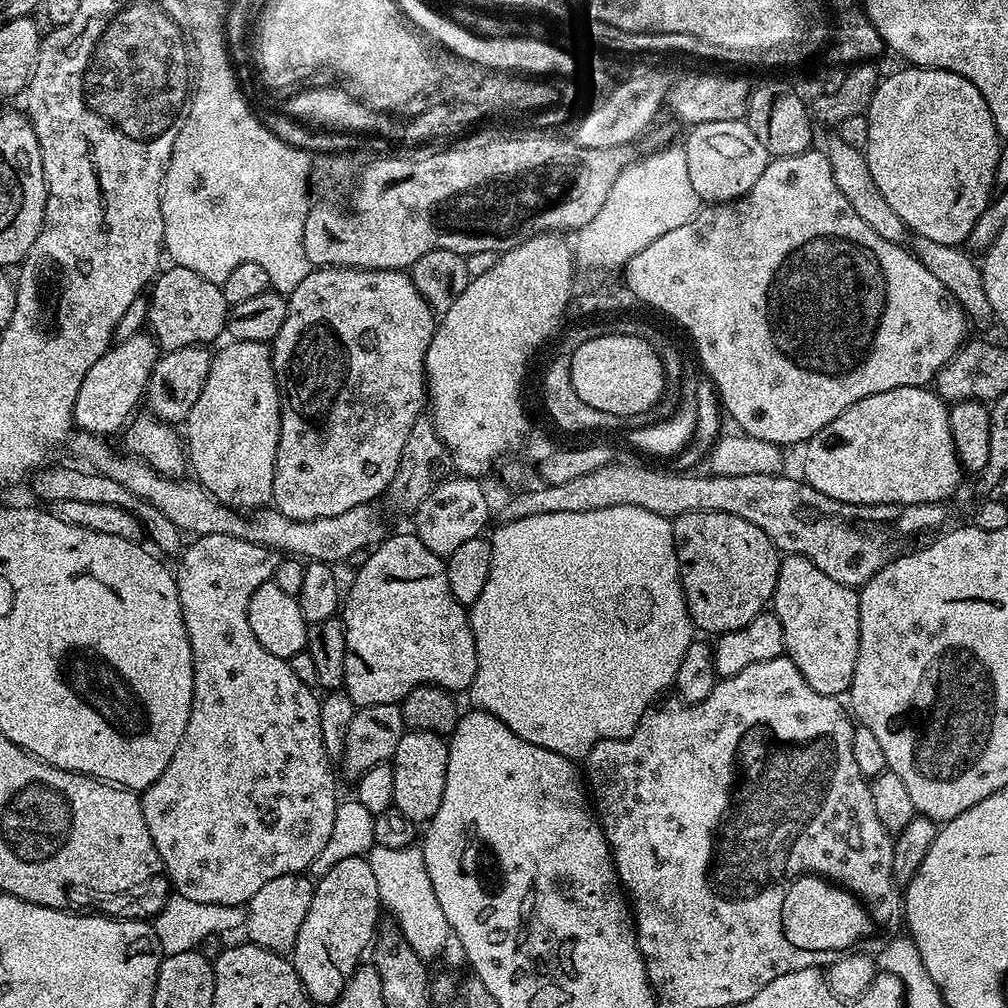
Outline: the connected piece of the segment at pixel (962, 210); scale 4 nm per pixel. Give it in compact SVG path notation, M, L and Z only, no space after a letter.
M904 66L901 72L892 72L888 77L886 75L879 81L873 90L872 100L868 104L866 111L868 117L868 146L866 155L870 174L874 174L874 183L878 190L882 190L886 202L890 202L890 207L894 209L894 214L902 218L902 222L908 227L909 233L921 236L922 238L931 238L934 242L943 244L963 245L968 239L968 235L982 217L989 201L993 199L994 189L996 188L996 167L998 166L998 154L1002 147L1002 137L996 131L996 123L990 114L990 106L986 106L986 98L978 94L978 86L974 82L966 82L953 72L947 72L941 68L917 68L915 66Z

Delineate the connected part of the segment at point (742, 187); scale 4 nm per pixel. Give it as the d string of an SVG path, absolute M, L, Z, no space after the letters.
M743 120L724 122L702 122L691 129L688 141L682 144L686 154L686 170L690 170L690 186L694 186L694 194L708 204L726 204L733 200L739 200L747 194L762 178L762 170L766 170L769 162L769 154L758 142L754 130Z

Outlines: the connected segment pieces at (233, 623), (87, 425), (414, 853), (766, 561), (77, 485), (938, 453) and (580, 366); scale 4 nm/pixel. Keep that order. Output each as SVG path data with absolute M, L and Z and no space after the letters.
M206 534L205 536L196 536L193 544L183 549L179 553L180 569L175 569L174 575L176 585L178 586L178 598L182 606L182 618L186 622L186 634L190 638L190 650L192 651L192 665L194 666L194 698L192 699L192 709L190 710L190 722L186 726L186 734L182 738L182 742L178 746L178 750L174 750L174 758L170 758L170 766L166 766L166 770L162 770L162 774L149 788L139 793L140 805L142 806L142 818L146 818L146 826L150 826L150 838L154 838L154 846L158 846L158 854L164 863L163 871L168 872L168 876L172 879L175 895L185 896L193 899L194 902L210 902L211 904L239 904L247 905L250 898L254 898L254 894L258 894L258 890L262 890L262 886L266 886L266 882L271 882L273 878L282 878L282 874L294 874L295 872L304 874L312 867L312 863L318 858L318 854L322 854L322 850L326 846L326 842L330 842L330 834L334 830L334 818L336 817L336 805L338 803L338 795L336 796L336 776L332 773L334 768L333 761L328 759L326 754L326 746L322 746L322 722L320 721L320 700L318 696L312 693L313 689L306 682L302 682L302 678L298 678L298 674L294 674L291 663L282 658L278 658L274 654L270 654L270 650L266 650L266 646L262 646L262 642L258 642L258 638L254 638L254 630L250 630L250 618L248 617L248 607L250 606L250 594L254 594L254 590L258 590L258 586L269 583L273 574L278 570L282 559L281 553L275 548L267 548L261 544L255 544L249 540L243 540L237 536L230 534Z
M141 334L134 338L116 340L108 352L102 354L98 362L90 366L90 370L86 370L86 378L82 378L72 415L75 427L79 431L89 432L91 436L105 438L111 437L111 432L119 433L137 411L136 403L145 399L148 379L161 355L161 349L151 335Z
M373 844L366 853L366 858L370 862L370 870L374 873L374 882L378 882L381 905L396 915L395 923L406 938L410 950L414 950L414 954L418 954L424 961L432 962L447 946L448 940L450 944L450 929L446 922L446 914L442 914L442 906L438 906L430 874L426 874L423 847L390 850L390 846Z
M687 512L672 520L672 533L686 606L699 631L733 632L769 607L782 556L754 522L721 512Z
M45 467L31 477L32 492L40 499L37 501L48 502L44 500L49 500L53 505L65 500L66 502L98 502L106 506L122 506L136 515L146 536L148 532L149 538L152 539L153 545L151 544L151 547L153 549L161 548L161 550L156 550L161 553L173 552L173 554L181 551L182 543L180 544L180 539L182 539L182 533L180 528L174 526L174 522L170 522L170 518L166 518L166 514L162 514L162 510L158 510L158 506L154 506L150 502L138 498L130 490L126 490L126 486L122 486L122 482L114 482L114 478L106 478L101 472L91 470L79 472L76 468L52 467Z
M902 386L854 402L834 422L822 426L803 445L803 479L826 498L851 504L918 504L947 501L956 492L962 469L950 434L949 405L931 387Z
M638 337L593 338L570 352L570 382L586 406L616 416L642 414L661 403L666 392L666 369L661 353Z

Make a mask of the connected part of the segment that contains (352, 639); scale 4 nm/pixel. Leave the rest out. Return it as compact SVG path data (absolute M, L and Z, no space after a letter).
M411 531L391 536L381 540L367 553L367 556L369 555L368 561L357 570L356 577L353 578L349 588L347 585L346 595L342 600L342 619L346 630L346 666L344 667L343 691L347 692L357 709L378 706L379 704L399 704L411 688L416 688L420 684L437 684L439 688L446 688L453 694L460 694L463 688L464 691L471 689L478 666L470 612L465 605L459 604L454 598L454 594L450 594L450 582L446 578L445 557L434 554L434 550L430 550L427 546L422 546L420 539Z

